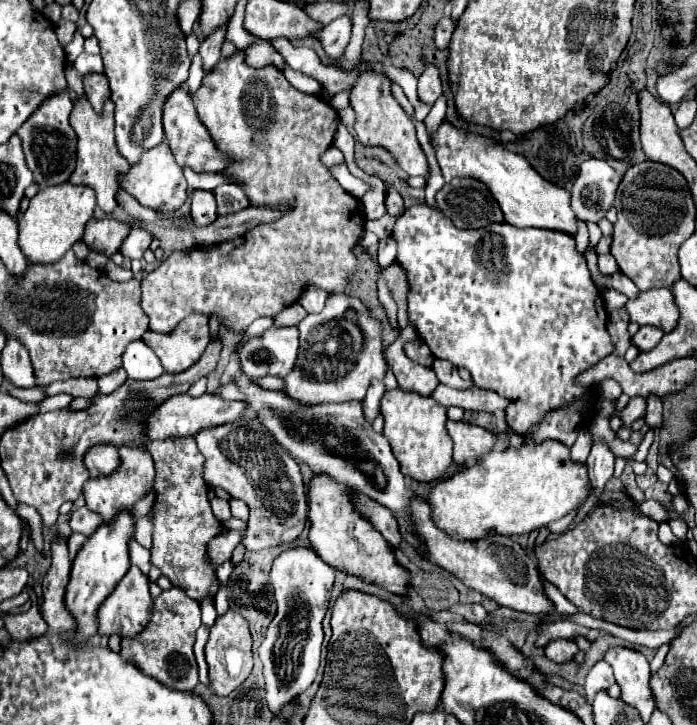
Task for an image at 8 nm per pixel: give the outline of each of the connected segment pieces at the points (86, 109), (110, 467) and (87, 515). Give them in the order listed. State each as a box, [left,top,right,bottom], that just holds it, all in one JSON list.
[[69,96,129,212],[83,444,119,478],[69,506,101,536]]

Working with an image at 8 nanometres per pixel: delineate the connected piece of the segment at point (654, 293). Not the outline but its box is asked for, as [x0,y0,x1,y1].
[625,288,679,334]

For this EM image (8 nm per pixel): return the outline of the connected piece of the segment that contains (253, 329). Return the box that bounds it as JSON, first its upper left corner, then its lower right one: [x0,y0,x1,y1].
[243,318,273,340]

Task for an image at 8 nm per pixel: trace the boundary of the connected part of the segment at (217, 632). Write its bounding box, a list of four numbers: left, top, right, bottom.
[205,610,253,696]

